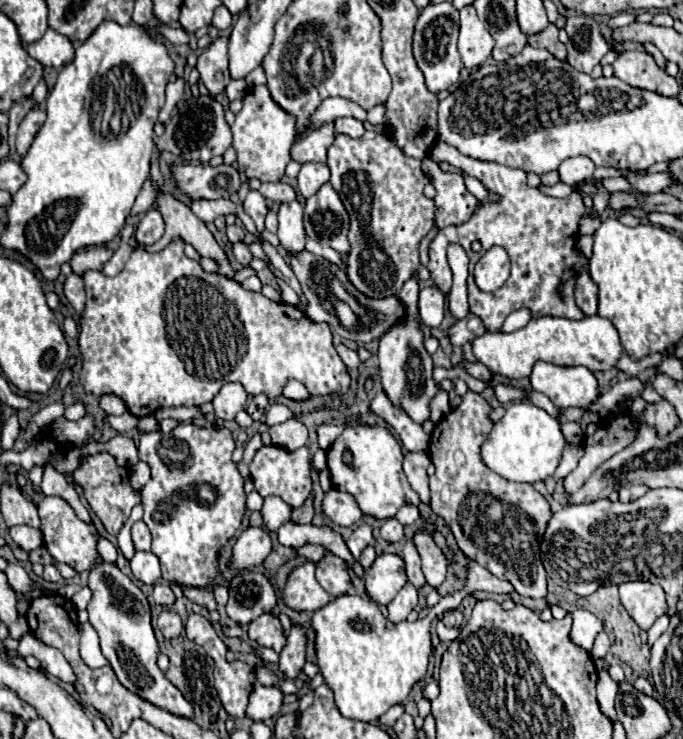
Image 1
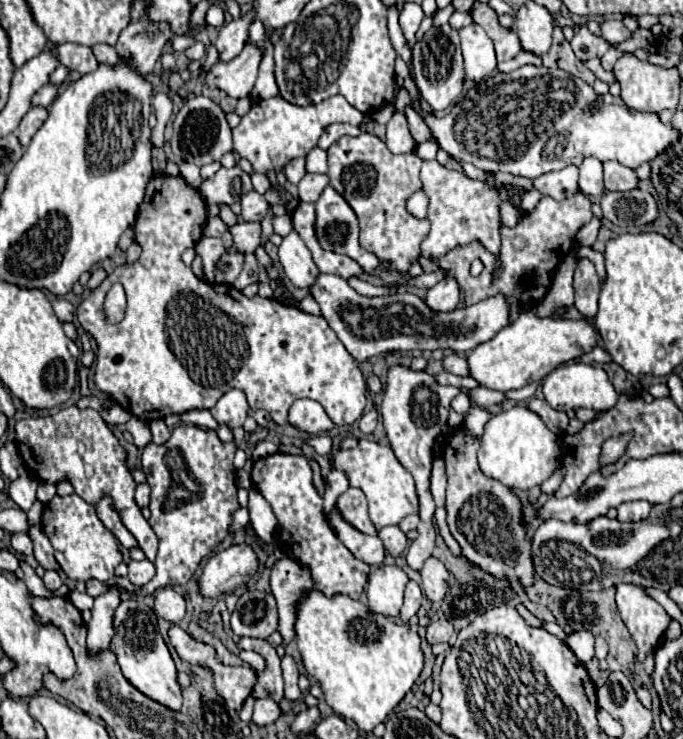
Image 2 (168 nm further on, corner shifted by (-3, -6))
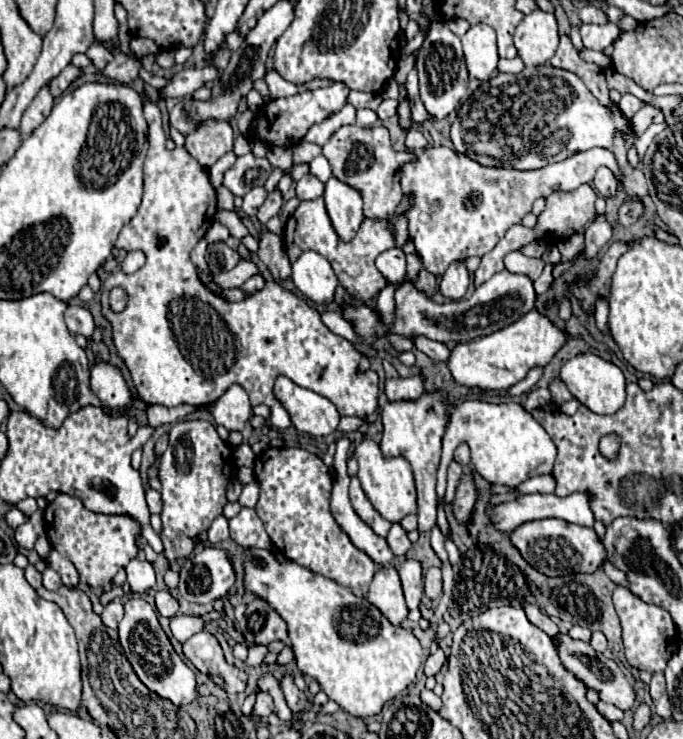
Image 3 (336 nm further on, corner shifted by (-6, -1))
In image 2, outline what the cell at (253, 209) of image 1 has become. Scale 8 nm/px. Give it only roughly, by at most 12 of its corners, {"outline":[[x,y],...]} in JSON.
{"outline":[[257,191],[241,199],[245,221],[261,223],[269,203]]}

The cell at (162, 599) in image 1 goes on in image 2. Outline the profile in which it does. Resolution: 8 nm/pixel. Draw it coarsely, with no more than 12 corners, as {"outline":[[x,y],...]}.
{"outline":[[168,586],[154,594],[158,617],[178,624],[185,599]]}

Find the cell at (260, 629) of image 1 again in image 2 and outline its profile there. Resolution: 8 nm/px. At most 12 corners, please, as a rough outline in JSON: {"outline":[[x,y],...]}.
{"outline":[[243,637],[241,649],[261,653],[267,661],[257,675],[253,697],[284,698],[281,657],[265,639]]}

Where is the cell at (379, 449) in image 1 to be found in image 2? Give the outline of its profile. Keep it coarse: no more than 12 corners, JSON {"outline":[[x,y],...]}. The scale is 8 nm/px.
{"outline":[[359,439],[335,455],[369,501],[377,531],[419,511],[411,473],[389,445]]}

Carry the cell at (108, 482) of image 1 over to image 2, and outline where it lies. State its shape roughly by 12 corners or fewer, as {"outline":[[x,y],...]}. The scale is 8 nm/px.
{"outline":[[109,495],[95,503],[101,523],[123,547],[135,547]]}

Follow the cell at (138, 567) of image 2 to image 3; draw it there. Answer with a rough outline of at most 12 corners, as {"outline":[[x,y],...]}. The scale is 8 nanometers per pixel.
{"outline":[[134,558],[126,566],[132,594],[156,584],[154,568]]}

